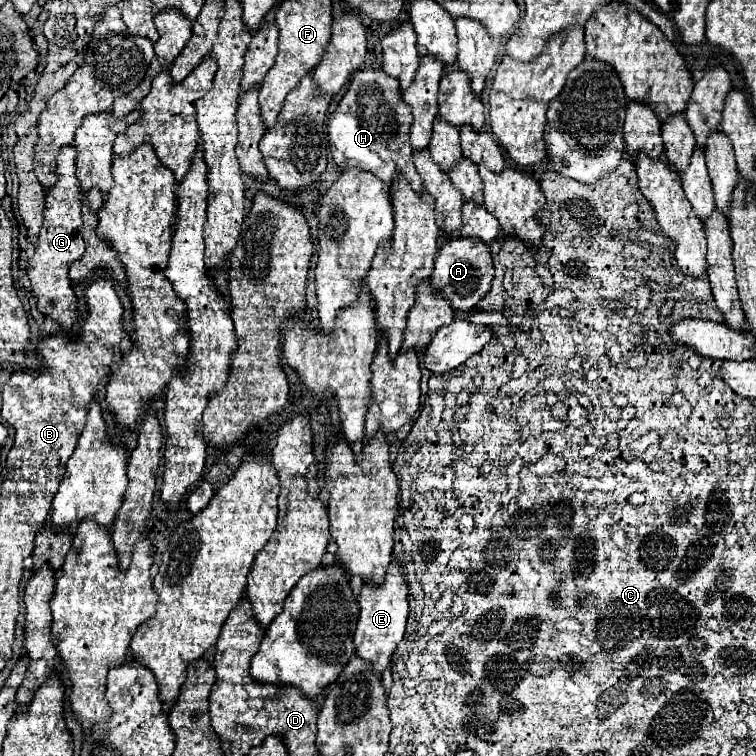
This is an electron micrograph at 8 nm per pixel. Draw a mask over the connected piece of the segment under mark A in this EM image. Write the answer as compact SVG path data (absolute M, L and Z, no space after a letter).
M448 239L434 259L434 271L430 277L432 289L444 295L448 303L452 303L454 311L472 311L476 303L490 291L490 283L494 277L494 265L490 247L480 243L480 239Z

